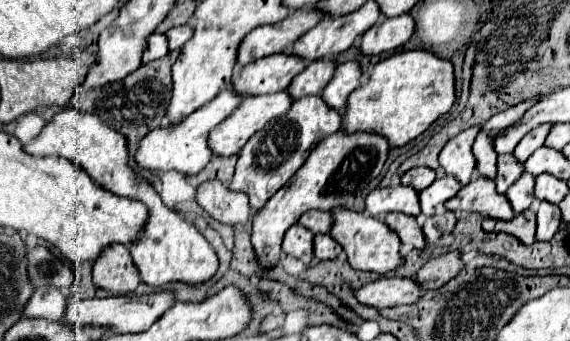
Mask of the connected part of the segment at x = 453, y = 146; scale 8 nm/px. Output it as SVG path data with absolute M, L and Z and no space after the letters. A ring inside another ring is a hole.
M480 125L458 133L440 151L440 167L446 171L446 175L456 177L462 185L470 183L474 169L476 169L472 145L474 145L478 131L480 131Z

